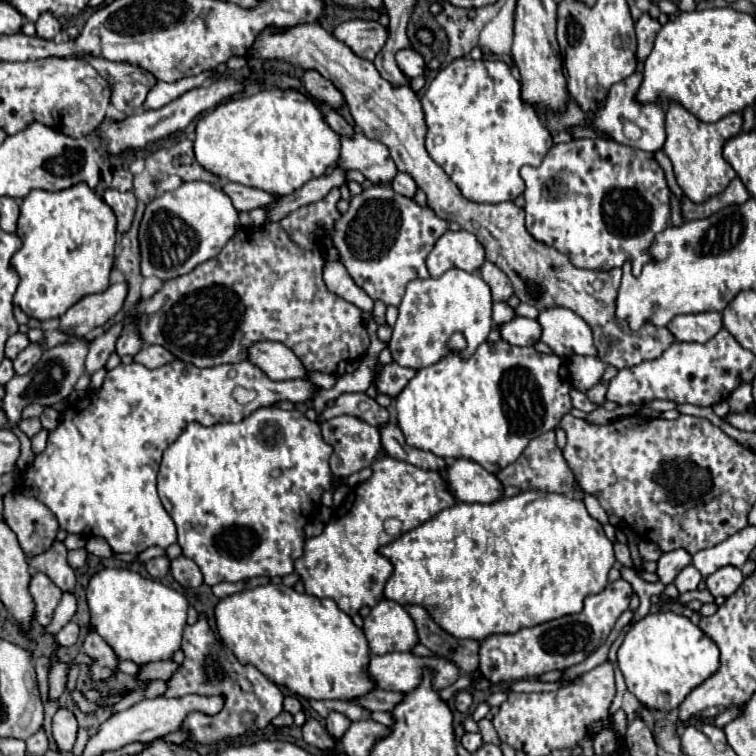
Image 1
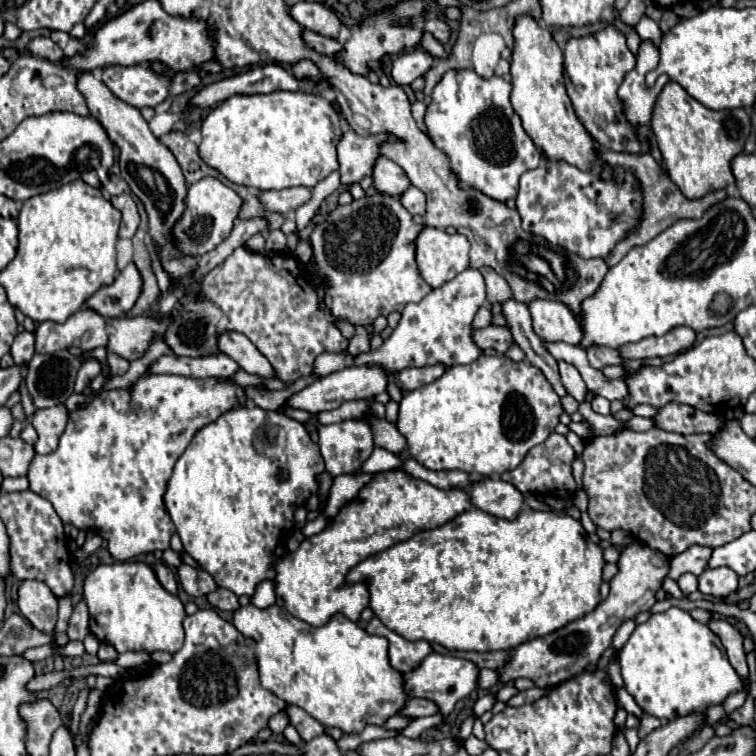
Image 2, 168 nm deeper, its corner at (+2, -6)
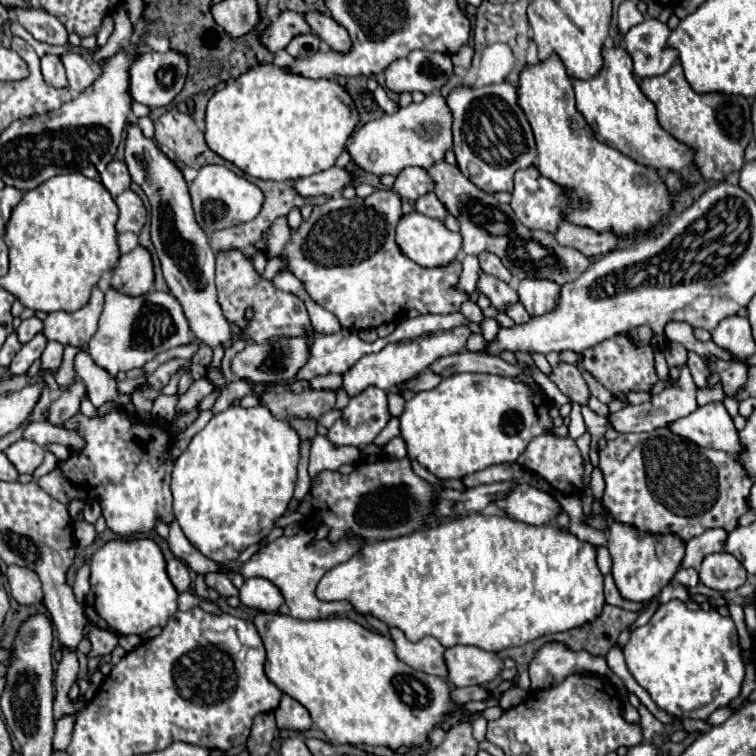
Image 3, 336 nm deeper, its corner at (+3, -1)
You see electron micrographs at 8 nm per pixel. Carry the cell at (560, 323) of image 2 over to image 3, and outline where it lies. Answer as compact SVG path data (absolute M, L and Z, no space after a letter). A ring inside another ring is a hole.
M523 279L519 289L519 301L525 305L529 315L543 315L557 305L559 285L549 279Z

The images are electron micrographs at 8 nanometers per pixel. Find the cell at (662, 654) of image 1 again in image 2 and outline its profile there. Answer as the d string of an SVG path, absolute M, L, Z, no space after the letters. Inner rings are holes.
M670 608L666 612L654 614L648 622L636 626L620 652L620 672L624 678L624 688L632 694L638 706L646 714L666 720L674 720L690 712L704 712L710 706L722 704L730 692L742 690L742 682L736 670L730 666L726 650L718 636L706 624L700 624L680 608Z

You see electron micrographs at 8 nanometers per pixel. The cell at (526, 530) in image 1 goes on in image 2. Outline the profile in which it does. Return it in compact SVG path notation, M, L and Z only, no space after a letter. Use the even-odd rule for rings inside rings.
M470 508L434 530L378 552L356 564L346 580L370 580L370 608L388 626L408 640L428 640L450 650L510 650L526 638L546 636L568 622L592 612L600 604L600 582L606 562L602 548L588 540L582 522L558 512L524 508L518 518L506 520Z

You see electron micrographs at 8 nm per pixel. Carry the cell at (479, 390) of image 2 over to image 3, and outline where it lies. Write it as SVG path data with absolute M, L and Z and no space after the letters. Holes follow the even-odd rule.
M455 373L435 389L411 395L399 421L411 459L439 479L463 479L491 465L517 461L529 441L553 425L547 411L549 401L545 397L533 395L529 387L521 387L513 379Z

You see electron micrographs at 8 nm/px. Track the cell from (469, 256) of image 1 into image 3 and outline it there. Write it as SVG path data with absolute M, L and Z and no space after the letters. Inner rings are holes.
M411 211L399 217L397 223L397 237L395 237L399 249L403 255L407 255L409 259L413 259L415 263L423 265L423 267L439 267L449 263L451 259L455 259L461 251L461 235L449 231L441 221L437 219L429 219L427 215L421 215L419 211Z

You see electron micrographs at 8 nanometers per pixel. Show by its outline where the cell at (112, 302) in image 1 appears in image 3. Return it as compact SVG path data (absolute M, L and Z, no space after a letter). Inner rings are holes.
M137 245L131 253L121 255L113 271L111 287L117 287L117 291L125 291L127 295L143 295L153 289L153 283L153 259L145 247Z

